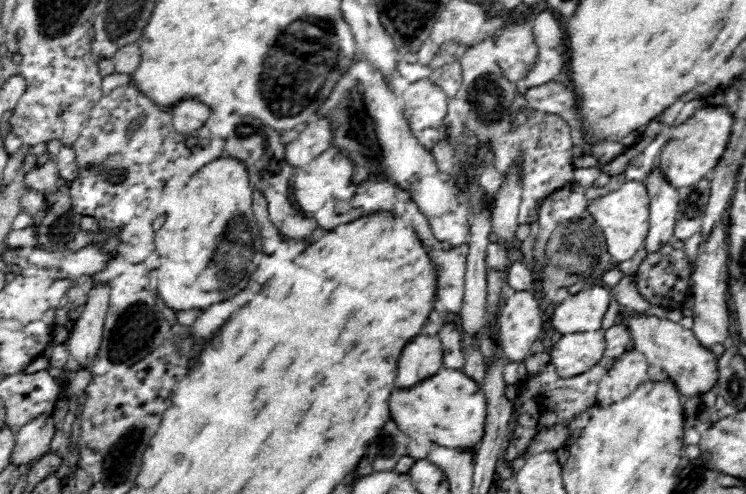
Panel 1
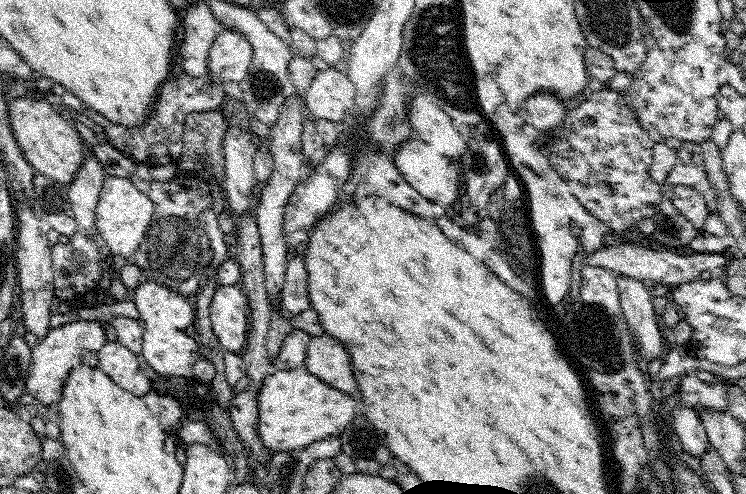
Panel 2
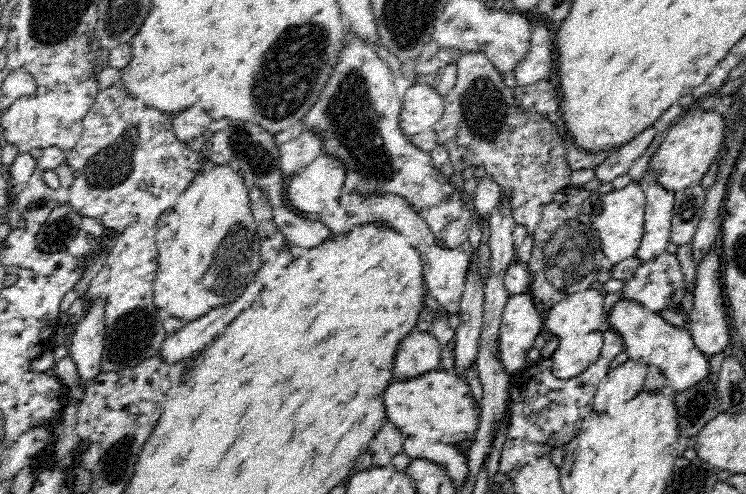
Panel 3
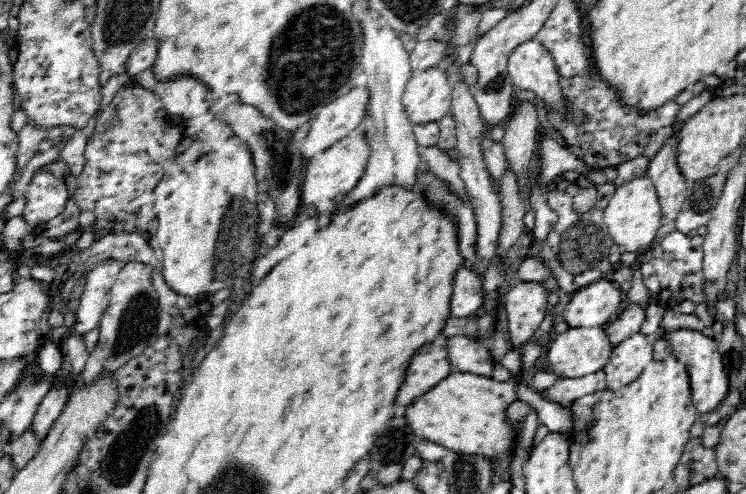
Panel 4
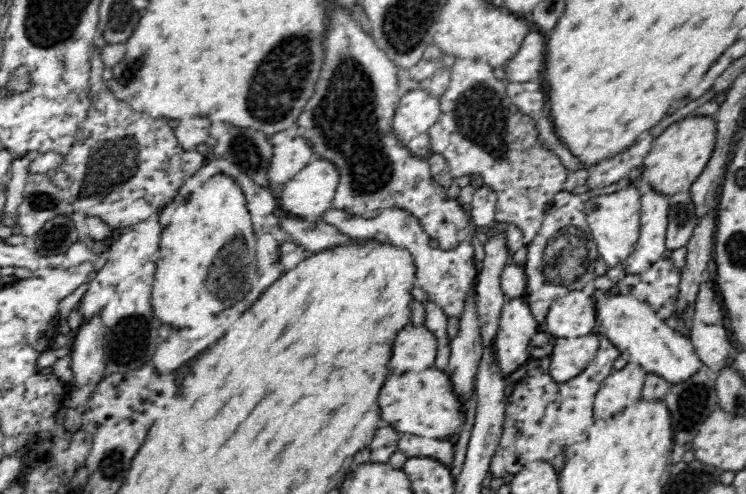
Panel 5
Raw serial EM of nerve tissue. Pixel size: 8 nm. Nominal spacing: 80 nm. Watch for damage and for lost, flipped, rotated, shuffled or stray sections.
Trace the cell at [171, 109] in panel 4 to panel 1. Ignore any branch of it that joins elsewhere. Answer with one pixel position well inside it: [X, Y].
[190, 116]

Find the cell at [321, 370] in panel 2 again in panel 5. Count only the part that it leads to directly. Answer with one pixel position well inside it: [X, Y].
[415, 349]

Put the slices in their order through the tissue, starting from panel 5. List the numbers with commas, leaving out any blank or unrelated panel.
5, 3, 1, 2, 4

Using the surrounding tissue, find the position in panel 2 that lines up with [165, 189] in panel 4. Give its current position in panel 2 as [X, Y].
[565, 194]

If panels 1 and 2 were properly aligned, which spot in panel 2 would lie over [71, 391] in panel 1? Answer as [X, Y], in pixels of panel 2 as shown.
[658, 397]

